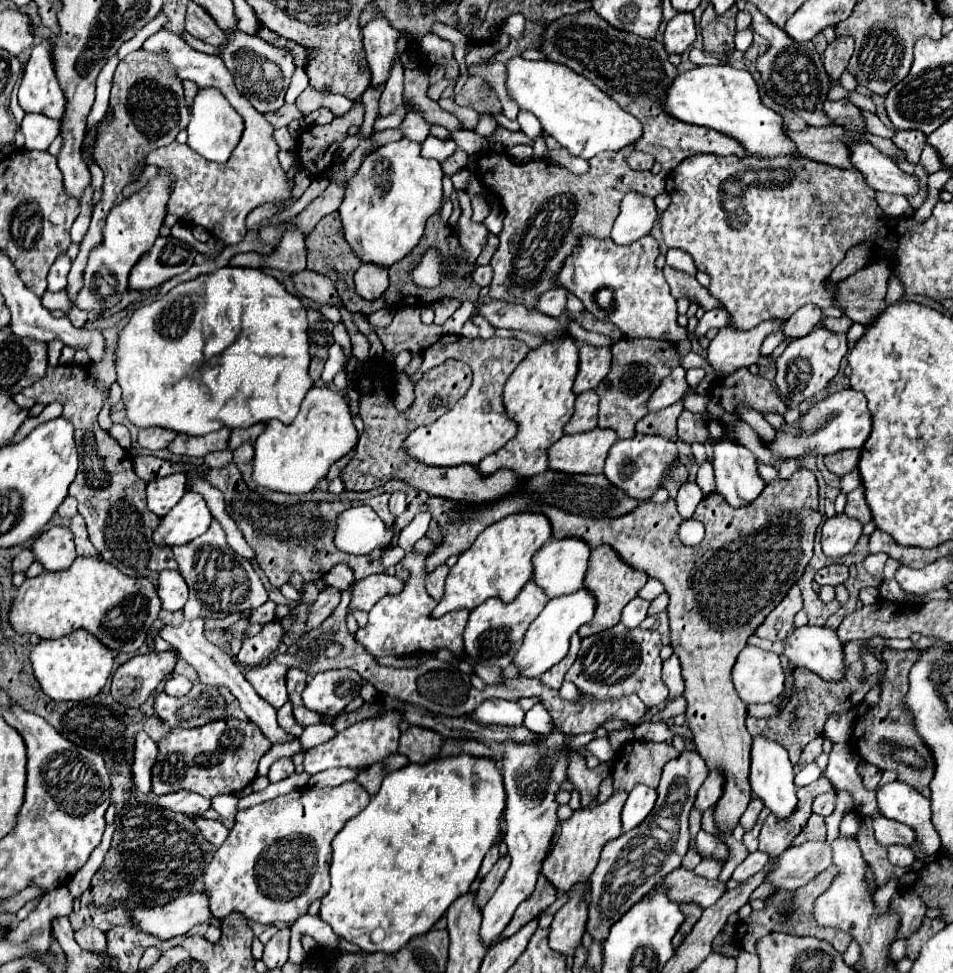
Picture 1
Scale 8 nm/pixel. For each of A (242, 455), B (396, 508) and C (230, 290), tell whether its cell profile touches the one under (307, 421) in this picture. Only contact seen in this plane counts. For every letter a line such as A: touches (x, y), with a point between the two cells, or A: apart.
A: touches (253, 453)
B: apart
C: touches (295, 415)

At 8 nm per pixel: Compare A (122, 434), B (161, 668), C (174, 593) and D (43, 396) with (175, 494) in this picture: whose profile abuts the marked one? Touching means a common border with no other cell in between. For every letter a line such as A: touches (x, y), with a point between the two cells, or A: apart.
A: apart
B: apart
C: apart
D: touches (147, 503)

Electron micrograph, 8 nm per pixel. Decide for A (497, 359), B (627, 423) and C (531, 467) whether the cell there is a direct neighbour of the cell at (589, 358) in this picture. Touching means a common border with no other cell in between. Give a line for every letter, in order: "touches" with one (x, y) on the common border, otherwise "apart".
A: apart
B: touches (609, 369)
C: touches (577, 372)

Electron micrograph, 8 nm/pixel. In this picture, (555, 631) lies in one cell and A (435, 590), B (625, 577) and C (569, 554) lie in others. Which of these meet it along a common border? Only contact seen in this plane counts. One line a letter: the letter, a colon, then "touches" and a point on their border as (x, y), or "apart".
A: apart
B: touches (595, 608)
C: touches (566, 595)

